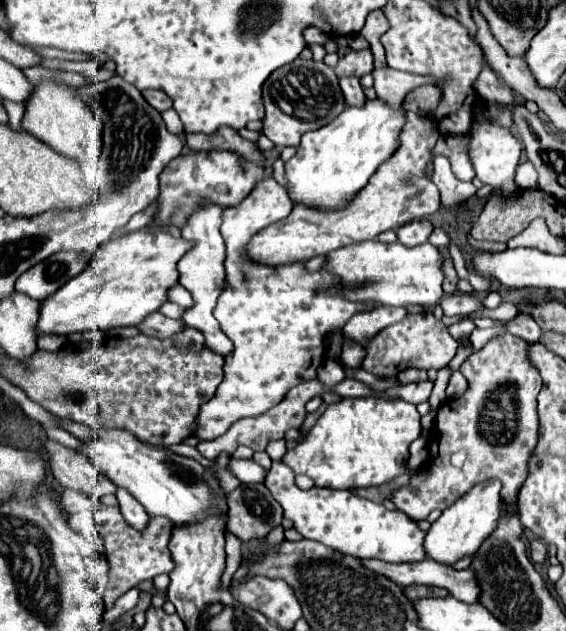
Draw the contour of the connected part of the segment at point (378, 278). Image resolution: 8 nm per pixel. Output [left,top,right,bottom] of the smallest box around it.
[324,241,442,307]

